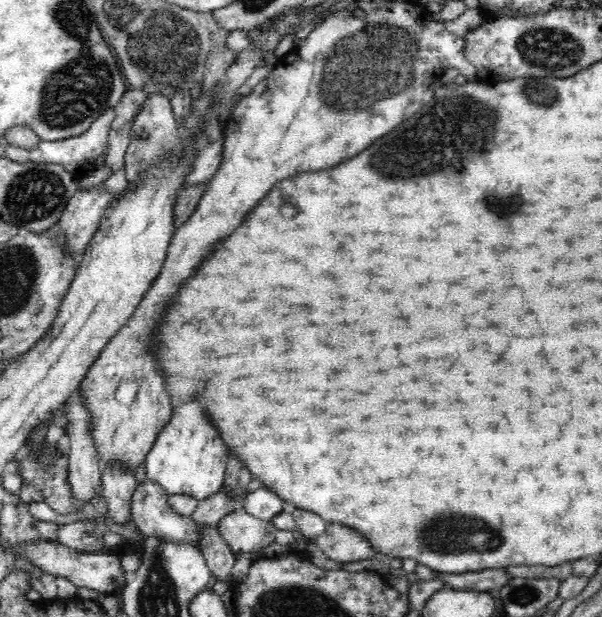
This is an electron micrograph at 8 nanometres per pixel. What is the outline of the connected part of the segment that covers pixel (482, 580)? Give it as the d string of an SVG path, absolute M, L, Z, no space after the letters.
M489 568L479 572L465 572L465 574L447 574L447 572L435 572L437 580L445 584L445 588L451 590L469 590L469 592L493 592L499 600L501 588L511 580L505 576L505 570L501 568Z

